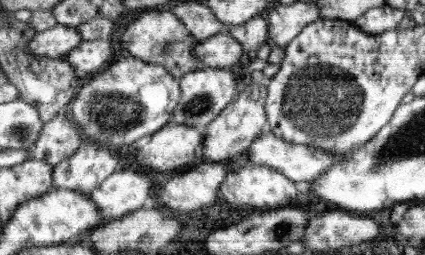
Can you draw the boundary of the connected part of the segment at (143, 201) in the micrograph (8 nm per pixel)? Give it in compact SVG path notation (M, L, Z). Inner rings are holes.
M139 167L128 168L117 171L89 194L100 208L106 224L147 206L151 187L152 178L145 171L141 173Z

